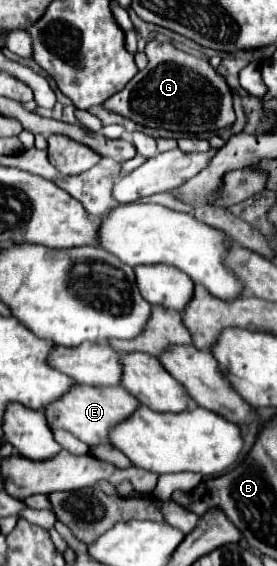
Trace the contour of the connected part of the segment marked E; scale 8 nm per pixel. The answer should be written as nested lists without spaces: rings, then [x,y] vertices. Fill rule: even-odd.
[[[75,386],[75,390],[71,390],[71,394],[67,394],[67,398],[59,398],[59,402],[53,402],[51,406],[47,406],[45,416],[51,428],[63,428],[69,430],[71,434],[75,434],[81,442],[85,442],[87,446],[99,446],[99,444],[111,444],[109,440],[109,432],[113,426],[125,422],[137,408],[141,406],[141,402],[131,396],[123,386],[113,386],[113,388],[91,388],[91,386]]]

